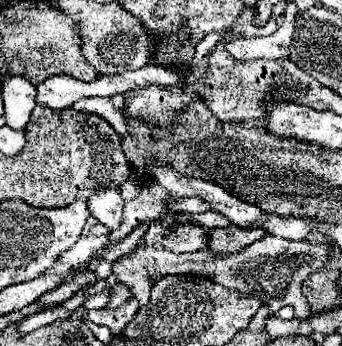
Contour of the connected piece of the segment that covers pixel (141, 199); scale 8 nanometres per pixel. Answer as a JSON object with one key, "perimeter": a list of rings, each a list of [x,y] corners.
{"perimeter":[[[149,182],[135,200],[125,204],[123,210],[123,226],[119,226],[117,230],[113,230],[109,234],[107,244],[111,242],[119,242],[123,240],[133,228],[137,228],[143,222],[155,222],[163,216],[165,212],[165,200],[171,200],[171,196],[167,194],[167,190],[161,184]]]}

